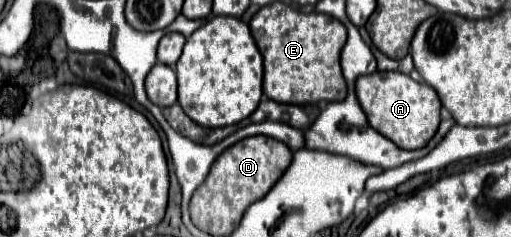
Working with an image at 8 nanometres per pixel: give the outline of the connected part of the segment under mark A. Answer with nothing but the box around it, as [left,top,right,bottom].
[356,71,440,149]

